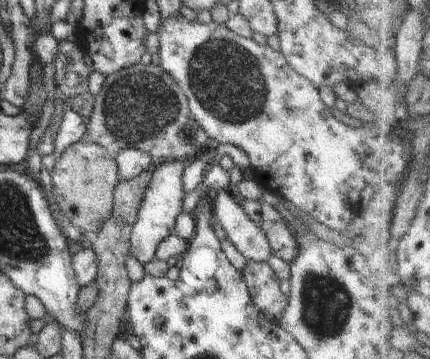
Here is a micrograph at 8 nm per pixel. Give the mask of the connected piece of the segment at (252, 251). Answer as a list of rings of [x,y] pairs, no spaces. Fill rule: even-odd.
[[[222,190],[217,193],[214,218],[226,233],[224,241],[232,243],[247,261],[268,262],[271,251],[264,231],[234,202],[229,191]]]

